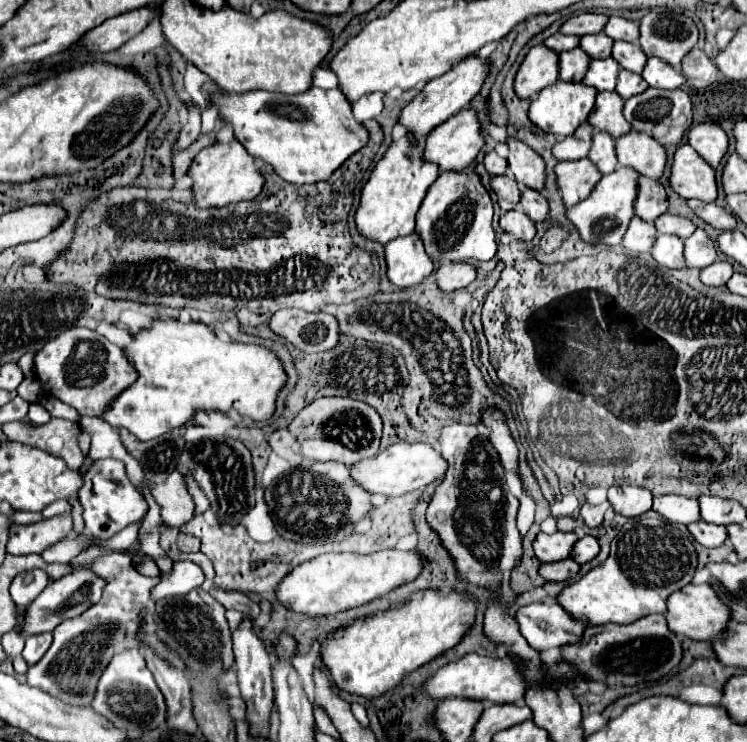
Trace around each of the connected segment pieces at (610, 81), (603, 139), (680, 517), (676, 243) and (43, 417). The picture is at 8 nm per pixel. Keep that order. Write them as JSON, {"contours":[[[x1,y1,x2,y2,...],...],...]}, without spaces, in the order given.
{"contours":[[[608,58,608,60,592,60,582,84,592,86,598,92,614,90,618,72,620,72,620,66,612,58]],[[596,132,592,138,592,148,588,158,594,162,600,174,610,174,616,168,616,152,614,152,614,138,606,132]],[[656,496,654,506,660,516,664,516,672,524,690,524,700,520,700,508,696,498,686,496]],[[658,236,652,248,652,256,660,266,666,268,684,268,684,242,676,236]],[[30,404,28,418,30,418,34,424,46,424,46,422,50,420,50,414,48,414,40,404]]]}

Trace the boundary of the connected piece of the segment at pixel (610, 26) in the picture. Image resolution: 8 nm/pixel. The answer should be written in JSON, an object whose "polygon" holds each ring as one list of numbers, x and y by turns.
{"polygon":[[610,16,608,24,604,26,604,34,612,40,638,42,638,24,632,20,624,20,620,16]]}

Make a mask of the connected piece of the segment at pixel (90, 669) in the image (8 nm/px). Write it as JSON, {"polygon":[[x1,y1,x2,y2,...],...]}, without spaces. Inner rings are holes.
{"polygon":[[108,554,92,560,84,568,96,572,100,578,106,580,102,602,94,604,90,610,86,610,82,616,64,620,60,626,56,626,54,642,50,650,44,654,44,658,28,668,28,684,36,686,54,698,60,698,68,704,86,706,92,702,96,684,108,666,110,658,120,650,120,642,126,640,128,624,132,622,140,608,148,602,152,586,156,586,156,578,148,578,138,574,132,568,132,558,128,554]]}

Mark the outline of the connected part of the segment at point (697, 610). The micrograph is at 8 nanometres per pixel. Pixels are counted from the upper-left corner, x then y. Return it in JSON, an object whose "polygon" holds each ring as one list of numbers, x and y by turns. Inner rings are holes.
{"polygon":[[688,584,688,586,672,592,668,596,666,606,668,606,668,610,666,610,668,628,676,636,682,636,682,638,686,636,692,640,712,640,712,638,724,634,724,630,730,624,728,608,722,604,722,600,716,596,716,592,708,584]]}

